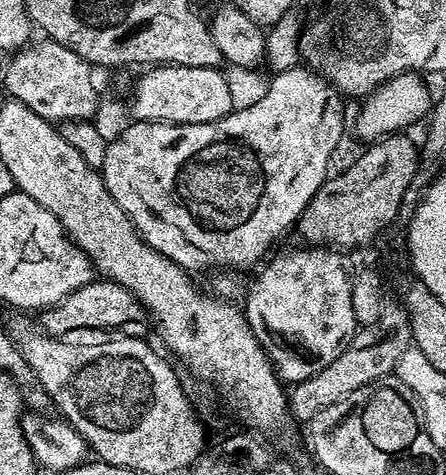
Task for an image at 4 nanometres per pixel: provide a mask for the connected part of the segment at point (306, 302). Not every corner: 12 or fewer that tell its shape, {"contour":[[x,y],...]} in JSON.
{"contour":[[333,247],[281,253],[248,286],[245,322],[285,383],[359,326]]}

